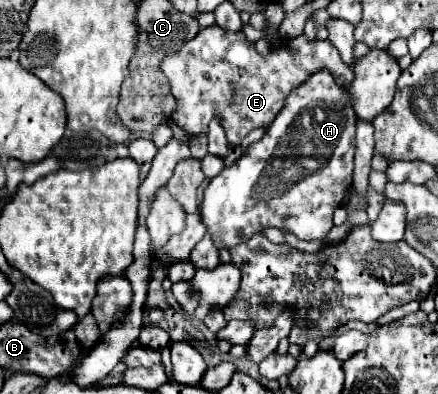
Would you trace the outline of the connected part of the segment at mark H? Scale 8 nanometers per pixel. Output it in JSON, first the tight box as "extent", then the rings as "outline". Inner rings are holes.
{"extent":[200,71,356,249],"outline":[[[320,71],[302,83],[292,95],[288,95],[280,115],[272,121],[272,127],[266,129],[264,137],[250,145],[242,157],[220,171],[210,179],[204,201],[200,207],[204,225],[212,235],[212,241],[218,249],[230,249],[244,243],[256,233],[262,233],[266,227],[276,227],[282,231],[292,231],[298,239],[312,241],[324,239],[334,227],[332,213],[342,205],[348,187],[352,185],[354,171],[354,135],[356,115],[352,115],[352,103],[348,103],[346,87],[340,87],[330,71]]]}

